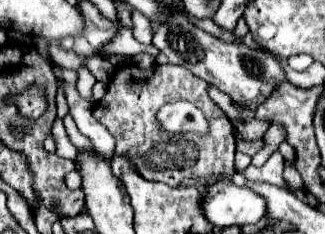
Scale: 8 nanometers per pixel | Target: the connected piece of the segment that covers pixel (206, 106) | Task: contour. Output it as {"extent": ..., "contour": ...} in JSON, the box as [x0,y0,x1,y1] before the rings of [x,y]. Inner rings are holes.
{"extent":[93,65,235,187],"contour":[[[135,65],[119,67],[107,87],[105,97],[95,105],[93,115],[115,137],[115,155],[129,157],[137,173],[147,181],[163,181],[169,187],[179,187],[183,179],[207,179],[211,175],[227,177],[235,173],[233,167],[235,129],[227,119],[227,115],[207,95],[207,83],[181,65],[153,65],[149,69],[139,69]],[[181,99],[195,103],[207,115],[207,121],[211,123],[211,135],[207,135],[207,139],[199,139],[199,135],[167,135],[163,131],[155,131],[155,111],[159,111],[159,107],[165,103],[173,103]]]}

